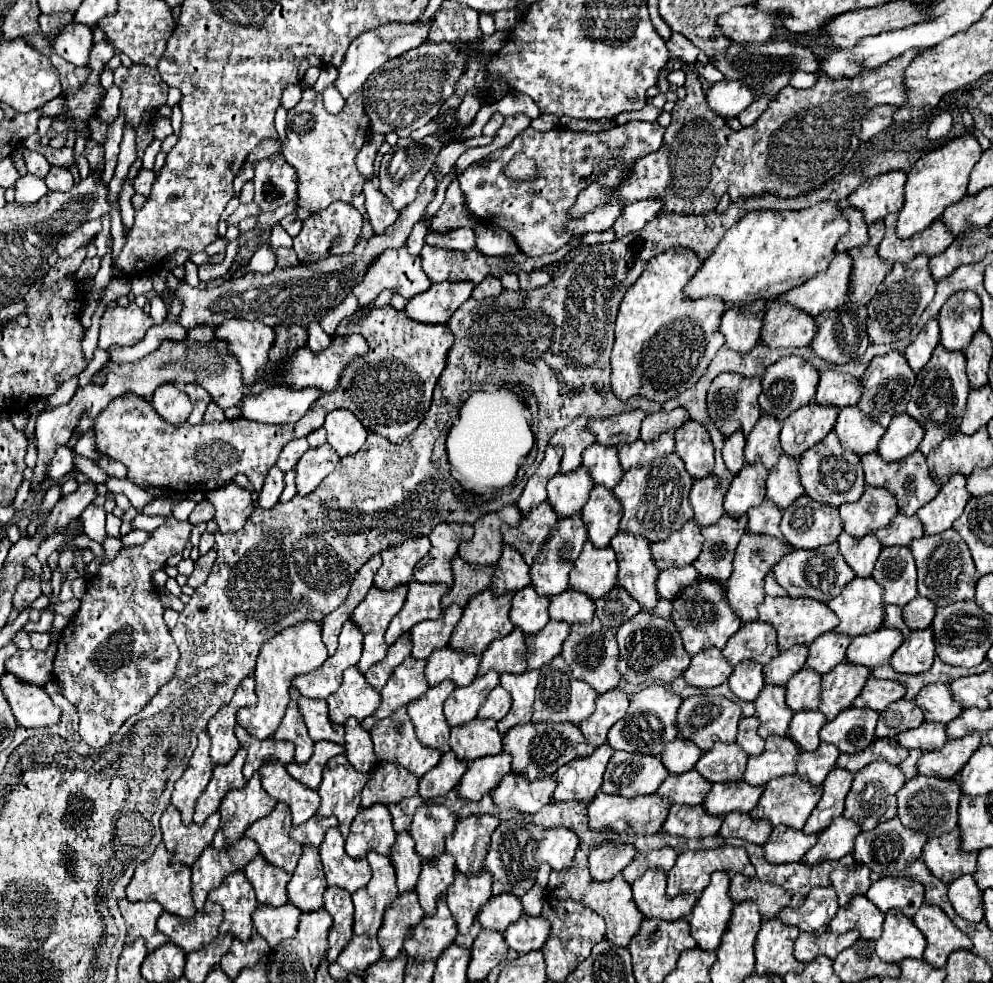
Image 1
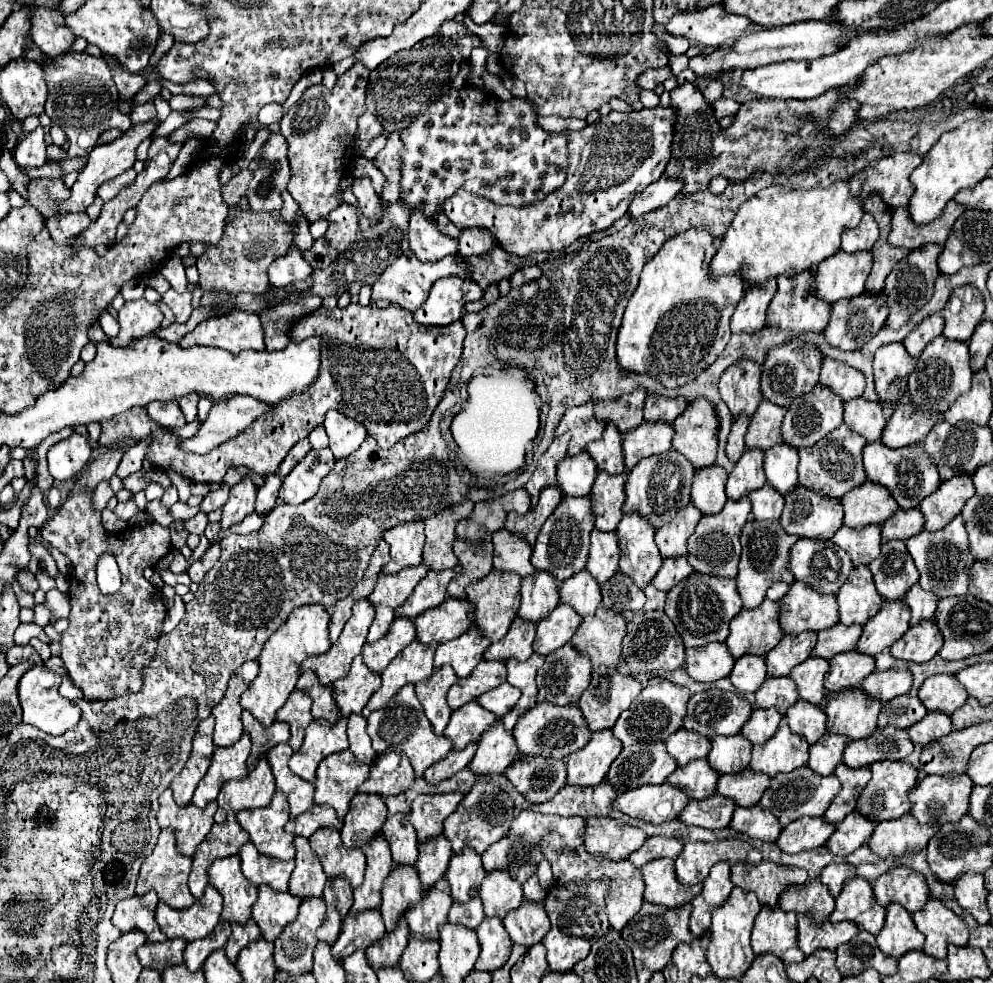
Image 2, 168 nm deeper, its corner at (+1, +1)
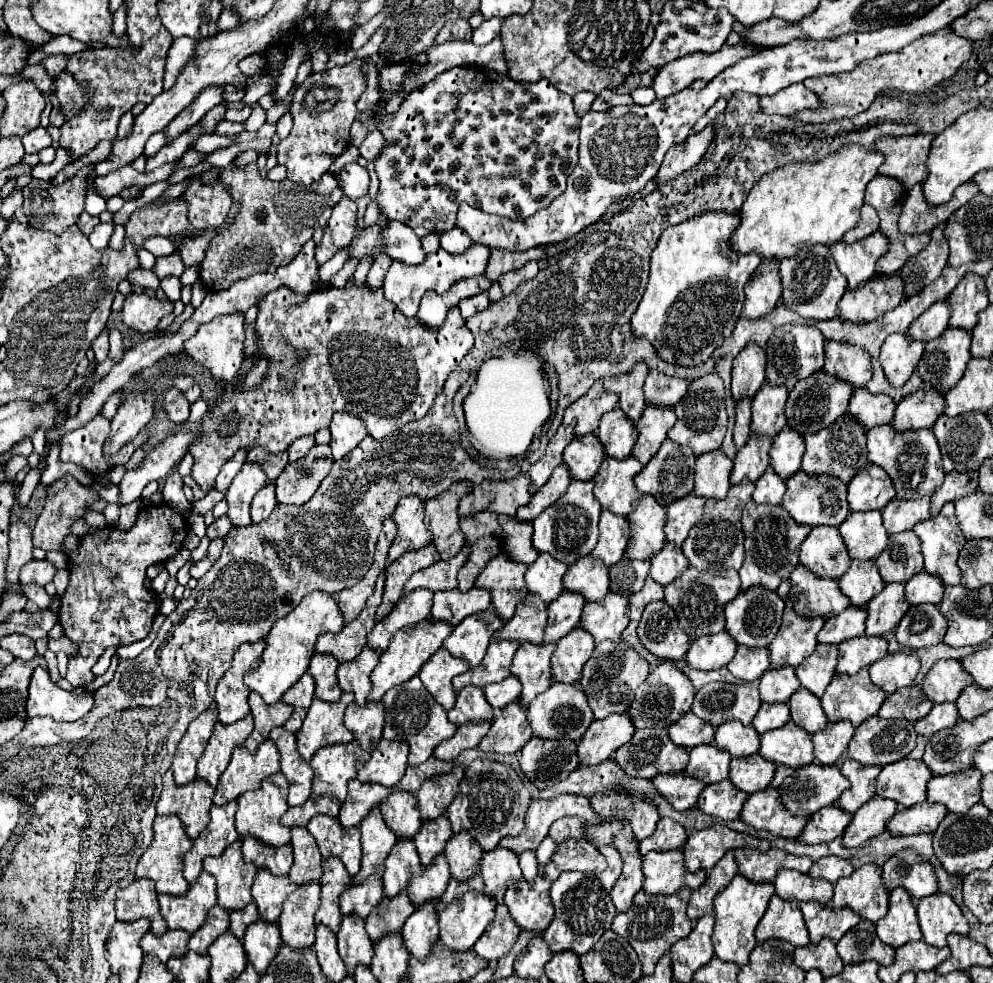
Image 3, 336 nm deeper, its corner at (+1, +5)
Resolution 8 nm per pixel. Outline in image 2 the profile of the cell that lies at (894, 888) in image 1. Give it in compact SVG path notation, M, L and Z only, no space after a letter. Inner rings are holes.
M896 867L876 879L874 899L882 907L900 903L910 913L916 913L930 899L930 889L924 881L924 875L906 867Z

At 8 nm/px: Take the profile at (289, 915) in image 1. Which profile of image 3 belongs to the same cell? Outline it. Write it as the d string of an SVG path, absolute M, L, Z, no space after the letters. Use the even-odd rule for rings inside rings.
M260 869L256 873L254 885L252 885L252 897L258 905L260 919L276 923L280 917L282 903L296 889L298 889L298 885L292 883L288 877L274 875L268 869Z

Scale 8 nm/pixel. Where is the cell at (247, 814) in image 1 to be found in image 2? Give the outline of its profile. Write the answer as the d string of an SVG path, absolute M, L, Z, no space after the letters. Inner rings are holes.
M262 757L252 773L248 773L246 779L240 781L228 781L224 783L216 803L218 811L214 815L216 823L224 823L226 815L230 811L238 813L242 809L260 809L268 807L276 791L274 775L270 771L268 761Z

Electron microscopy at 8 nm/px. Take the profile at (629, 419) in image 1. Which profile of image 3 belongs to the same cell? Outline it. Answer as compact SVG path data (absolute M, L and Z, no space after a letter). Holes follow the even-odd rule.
M640 361L632 367L632 371L622 373L618 377L604 379L604 389L620 395L620 407L634 423L640 419L640 415L646 407L642 385L644 385L644 379L646 379L648 371L650 371L648 365L644 361Z

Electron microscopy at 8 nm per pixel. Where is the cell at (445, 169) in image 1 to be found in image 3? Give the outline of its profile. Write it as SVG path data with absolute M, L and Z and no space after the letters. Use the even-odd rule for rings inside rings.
M388 221L382 227L382 239L384 243L380 251L386 253L390 259L406 265L418 265L420 261L424 261L420 239L406 225L400 225L398 221Z

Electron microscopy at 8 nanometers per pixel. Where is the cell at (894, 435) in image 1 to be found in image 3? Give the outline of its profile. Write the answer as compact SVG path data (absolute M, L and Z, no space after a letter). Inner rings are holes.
M918 389L906 395L896 405L892 425L896 431L924 429L932 427L942 413L944 413L944 393L938 389Z

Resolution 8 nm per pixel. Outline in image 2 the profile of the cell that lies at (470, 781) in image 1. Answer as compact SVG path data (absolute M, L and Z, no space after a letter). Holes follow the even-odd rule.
M500 719L484 737L478 741L478 751L470 761L470 771L476 775L490 775L490 773L504 773L508 765L516 759L516 743L510 731L500 725Z

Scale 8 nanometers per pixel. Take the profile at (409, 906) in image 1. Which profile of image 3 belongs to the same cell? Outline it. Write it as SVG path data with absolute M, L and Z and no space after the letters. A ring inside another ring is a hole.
M398 839L392 851L386 857L386 871L382 875L384 879L384 895L396 897L402 889L406 889L410 877L414 873L420 873L420 857L416 853L414 841Z

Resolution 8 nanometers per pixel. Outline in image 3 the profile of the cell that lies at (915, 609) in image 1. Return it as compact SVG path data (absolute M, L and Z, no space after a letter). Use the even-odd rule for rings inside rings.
M922 571L916 573L906 581L906 599L910 605L920 605L920 603L940 603L944 593L944 583L940 577Z

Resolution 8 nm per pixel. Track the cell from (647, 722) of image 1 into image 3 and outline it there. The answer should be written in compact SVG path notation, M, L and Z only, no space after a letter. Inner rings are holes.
M664 661L656 669L652 669L648 679L636 689L636 697L634 697L628 711L634 719L636 729L644 729L644 727L664 729L672 721L676 721L682 713L690 711L692 701L694 701L694 693L696 693L696 689L688 681L688 677L672 661Z

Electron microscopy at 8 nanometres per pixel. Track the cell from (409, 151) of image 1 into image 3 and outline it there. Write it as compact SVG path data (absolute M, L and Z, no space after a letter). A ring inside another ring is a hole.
M370 129L368 135L364 137L362 145L358 147L358 151L366 161L374 161L380 155L382 147L384 147L384 137L380 137L378 129Z

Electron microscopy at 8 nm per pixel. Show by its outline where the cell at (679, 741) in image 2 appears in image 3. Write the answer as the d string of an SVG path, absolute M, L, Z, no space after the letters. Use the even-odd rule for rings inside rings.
M692 711L684 713L676 723L672 723L668 727L668 735L670 739L686 749L692 749L694 745L702 745L702 743L712 743L714 741L714 731L716 727L708 721L702 721L700 717L696 717Z

